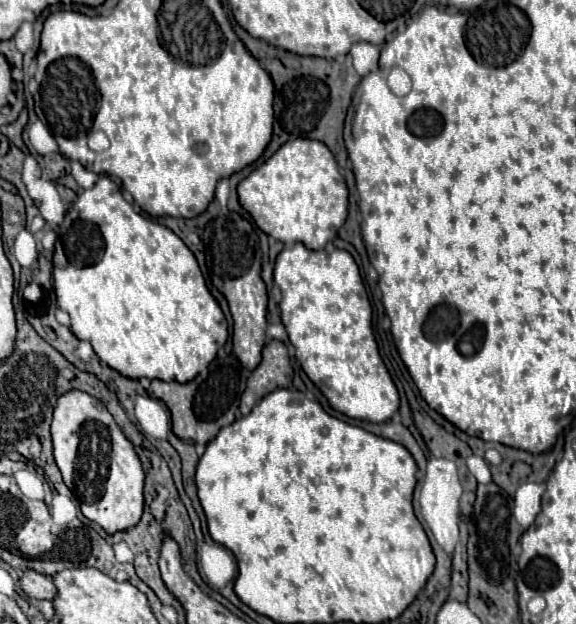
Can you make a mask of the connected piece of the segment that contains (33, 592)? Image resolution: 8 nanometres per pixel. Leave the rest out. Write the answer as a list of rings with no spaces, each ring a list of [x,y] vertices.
[[[24,570],[20,574],[20,588],[26,592],[28,598],[38,598],[38,600],[52,600],[56,594],[56,586],[52,584],[50,576],[38,574],[34,570]]]

